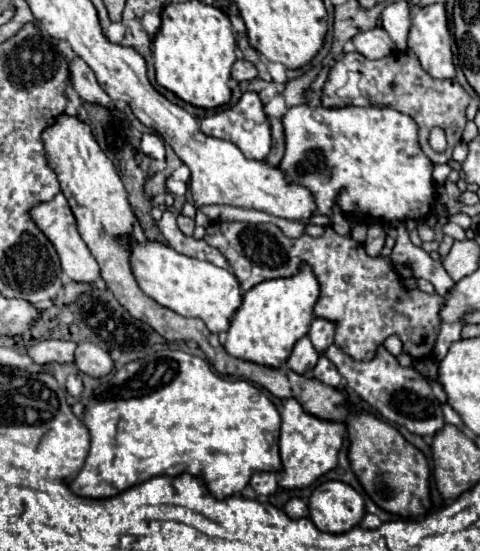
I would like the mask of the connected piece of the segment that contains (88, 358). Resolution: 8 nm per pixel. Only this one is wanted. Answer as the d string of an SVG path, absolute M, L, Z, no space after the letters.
M92 342L78 344L74 364L78 366L78 370L82 370L84 374L88 374L92 378L102 378L102 376L110 374L114 368L110 354Z

